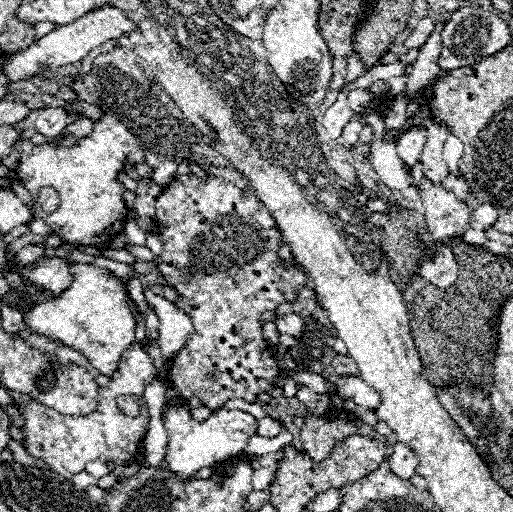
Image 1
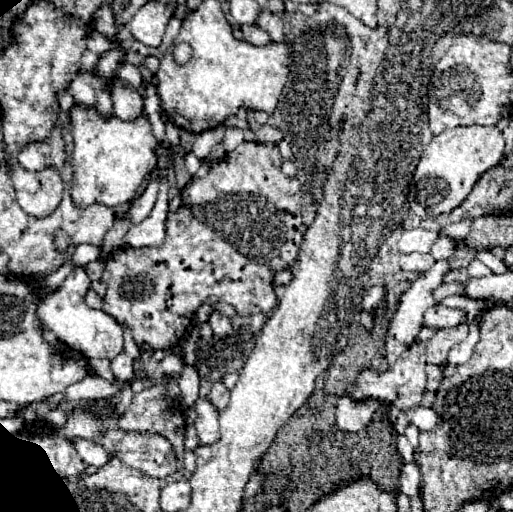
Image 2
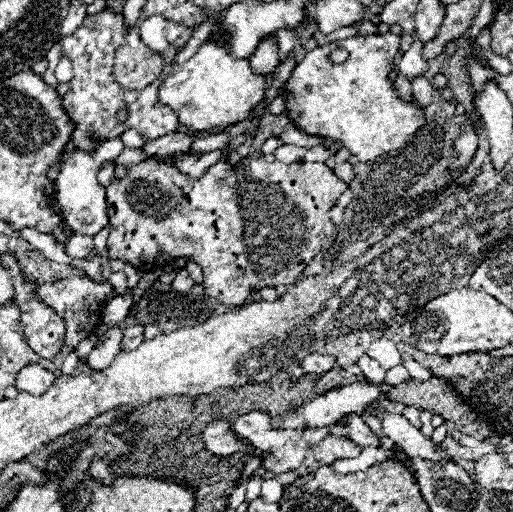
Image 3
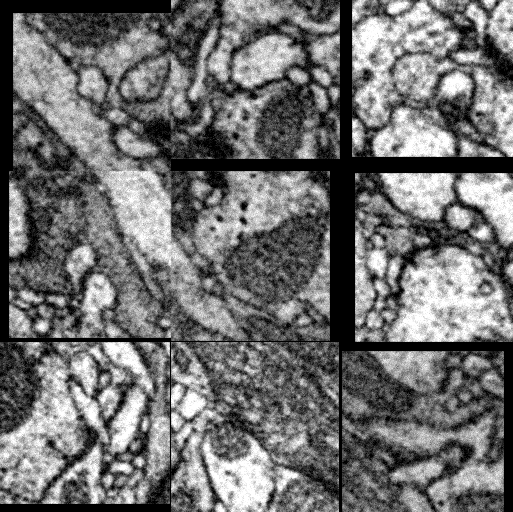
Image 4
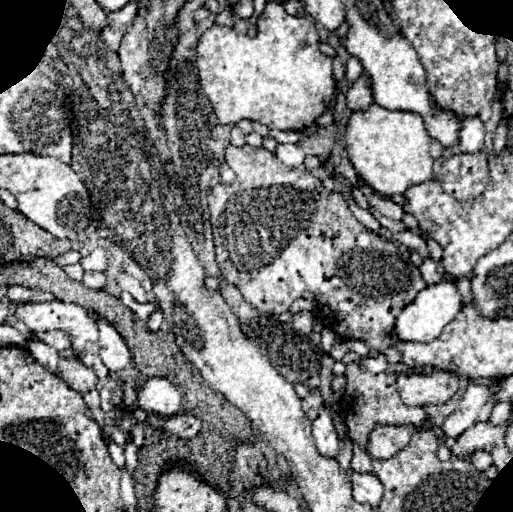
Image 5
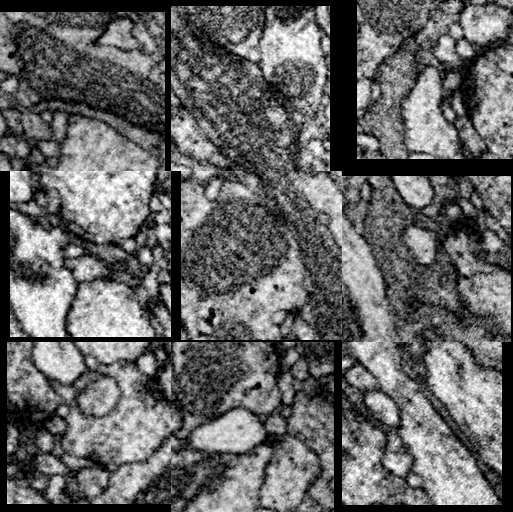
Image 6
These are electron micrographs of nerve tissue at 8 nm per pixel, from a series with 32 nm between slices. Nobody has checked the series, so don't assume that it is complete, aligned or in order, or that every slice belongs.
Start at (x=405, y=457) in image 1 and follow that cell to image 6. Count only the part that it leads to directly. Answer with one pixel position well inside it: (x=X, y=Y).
(x=397, y=462)

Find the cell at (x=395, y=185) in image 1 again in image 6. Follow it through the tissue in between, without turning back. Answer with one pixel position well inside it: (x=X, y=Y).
(x=414, y=189)

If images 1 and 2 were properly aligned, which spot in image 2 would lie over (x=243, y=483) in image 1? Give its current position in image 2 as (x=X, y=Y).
(x=64, y=377)

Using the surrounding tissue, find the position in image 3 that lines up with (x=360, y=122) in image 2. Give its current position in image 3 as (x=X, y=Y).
(x=423, y=227)

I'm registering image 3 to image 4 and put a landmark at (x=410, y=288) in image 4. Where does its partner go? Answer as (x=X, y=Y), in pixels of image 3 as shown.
(x=321, y=127)

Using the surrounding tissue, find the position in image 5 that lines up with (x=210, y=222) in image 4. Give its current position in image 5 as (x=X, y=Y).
(x=274, y=300)

